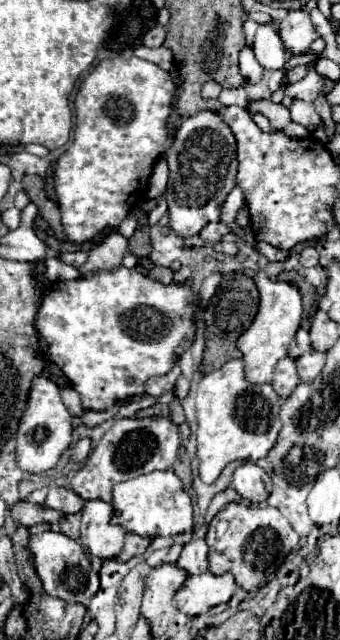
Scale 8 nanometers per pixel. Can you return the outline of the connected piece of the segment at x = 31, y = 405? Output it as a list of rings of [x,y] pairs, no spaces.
[[[34,378],[32,386],[32,398],[28,402],[28,408],[22,416],[22,422],[18,426],[16,434],[16,462],[22,470],[40,474],[56,466],[62,452],[72,444],[72,426],[70,426],[70,412],[60,400],[60,390],[54,382],[46,378]]]

